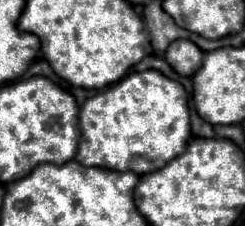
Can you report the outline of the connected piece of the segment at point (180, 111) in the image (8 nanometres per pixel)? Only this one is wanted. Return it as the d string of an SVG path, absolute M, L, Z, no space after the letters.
M158 70L130 72L114 86L88 98L78 118L82 140L78 144L76 162L84 166L146 174L160 170L182 154L190 140L186 90Z

